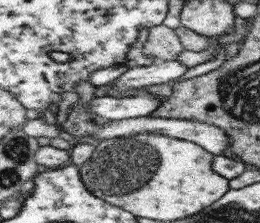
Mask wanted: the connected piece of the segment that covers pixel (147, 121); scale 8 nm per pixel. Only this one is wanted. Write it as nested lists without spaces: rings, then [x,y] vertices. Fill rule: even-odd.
[[[152,116],[130,118],[125,120],[112,120],[110,125],[104,125],[102,129],[98,129],[94,135],[89,135],[89,137],[98,139],[102,142],[118,137],[126,138],[128,136],[136,136],[136,134],[157,134],[184,141],[192,141],[193,143],[201,145],[204,149],[210,150],[216,156],[222,154],[226,155],[226,152],[224,151],[229,151],[231,149],[231,145],[234,144],[234,142],[232,142],[232,138],[230,138],[224,130],[214,125],[208,125],[198,121]]]

